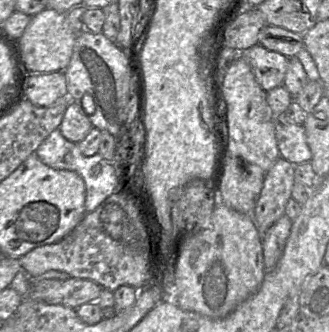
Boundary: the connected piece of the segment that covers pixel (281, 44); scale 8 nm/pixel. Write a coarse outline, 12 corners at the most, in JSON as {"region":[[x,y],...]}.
{"region":[[273,25],[258,43],[288,58],[304,48],[303,35]]}

